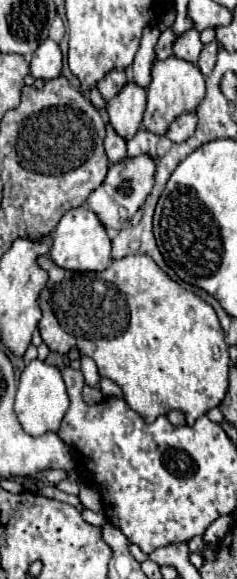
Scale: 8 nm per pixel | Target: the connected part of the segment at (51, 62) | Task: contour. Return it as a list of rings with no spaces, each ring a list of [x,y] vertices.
[[[48,38],[48,40],[44,40],[44,42],[38,46],[38,50],[32,54],[30,74],[32,74],[34,78],[52,80],[52,78],[58,78],[60,72],[62,72],[62,52],[60,52],[58,44]]]

